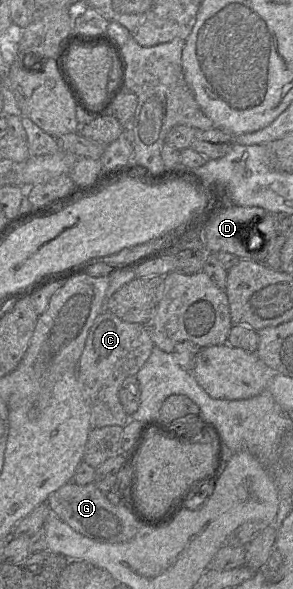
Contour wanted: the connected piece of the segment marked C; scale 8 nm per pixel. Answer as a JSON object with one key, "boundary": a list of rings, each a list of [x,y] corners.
{"boundary":[[[108,311],[97,316],[77,366],[77,377],[90,411],[91,429],[113,425],[124,427],[129,422],[131,417],[124,411],[118,397],[119,388],[127,377],[137,374],[153,347],[144,325],[125,322]]]}

